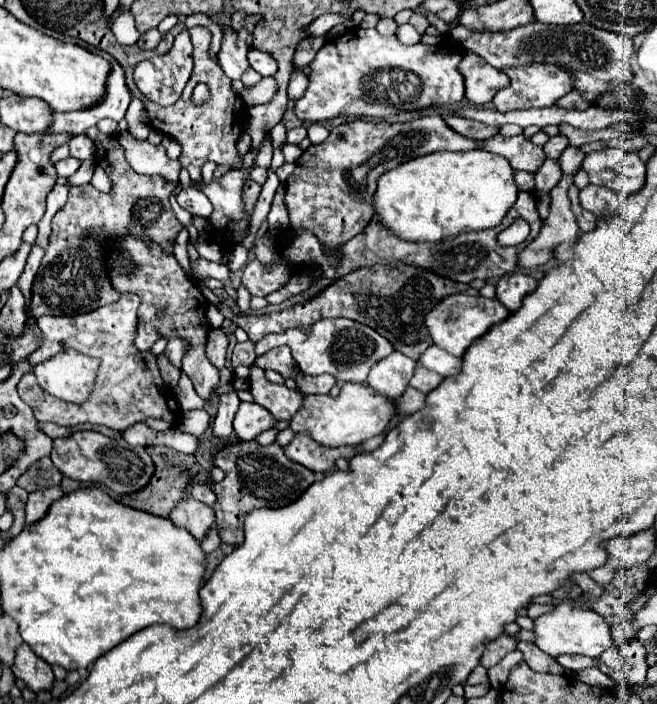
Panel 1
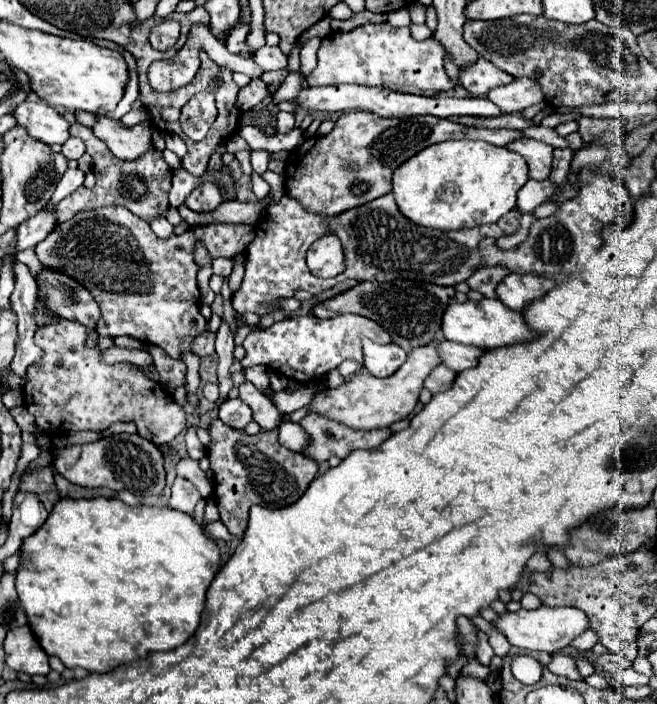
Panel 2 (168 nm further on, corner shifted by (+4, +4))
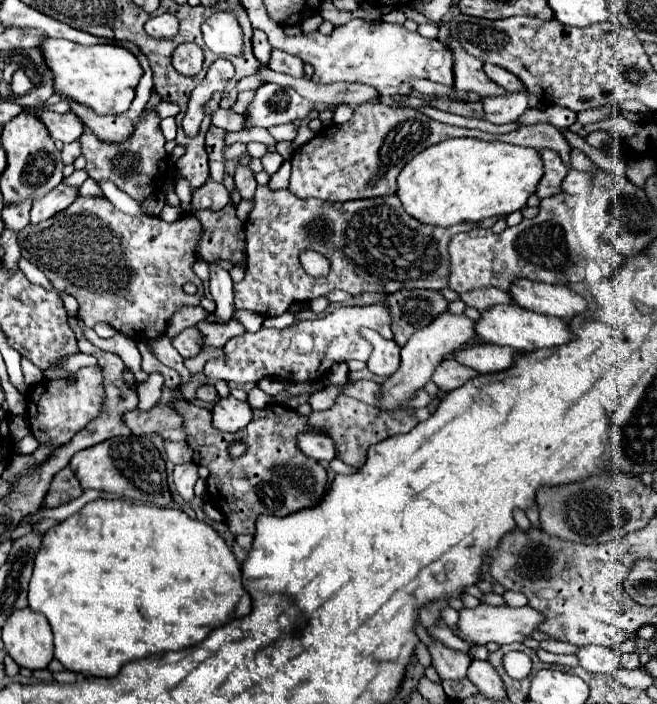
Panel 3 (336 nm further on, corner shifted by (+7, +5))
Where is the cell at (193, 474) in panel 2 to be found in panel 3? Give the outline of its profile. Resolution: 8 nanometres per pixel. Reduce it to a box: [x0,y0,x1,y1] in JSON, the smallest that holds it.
[164,441,192,463]

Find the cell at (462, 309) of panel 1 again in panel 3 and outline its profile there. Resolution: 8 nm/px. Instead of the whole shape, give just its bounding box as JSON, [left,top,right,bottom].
[476,303,574,351]

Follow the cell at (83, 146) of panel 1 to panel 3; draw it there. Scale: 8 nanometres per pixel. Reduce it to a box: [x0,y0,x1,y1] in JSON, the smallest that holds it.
[62,141,80,165]

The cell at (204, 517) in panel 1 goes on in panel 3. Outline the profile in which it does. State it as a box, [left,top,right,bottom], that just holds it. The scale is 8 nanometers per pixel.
[174,463,198,501]

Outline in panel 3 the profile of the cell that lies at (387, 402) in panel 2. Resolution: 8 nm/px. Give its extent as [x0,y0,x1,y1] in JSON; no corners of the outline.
[380,311,474,409]

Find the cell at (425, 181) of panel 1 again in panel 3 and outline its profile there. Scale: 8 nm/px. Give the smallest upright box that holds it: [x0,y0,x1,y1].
[398,139,544,225]

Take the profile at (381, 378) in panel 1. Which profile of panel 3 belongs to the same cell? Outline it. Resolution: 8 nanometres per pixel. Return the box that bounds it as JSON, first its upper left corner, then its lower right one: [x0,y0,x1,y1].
[362,331,400,377]

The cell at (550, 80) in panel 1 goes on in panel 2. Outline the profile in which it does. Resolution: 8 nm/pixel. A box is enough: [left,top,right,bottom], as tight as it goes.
[487,78,545,114]

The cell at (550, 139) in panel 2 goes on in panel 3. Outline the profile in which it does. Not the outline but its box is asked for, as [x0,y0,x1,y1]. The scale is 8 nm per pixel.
[570,148,597,172]

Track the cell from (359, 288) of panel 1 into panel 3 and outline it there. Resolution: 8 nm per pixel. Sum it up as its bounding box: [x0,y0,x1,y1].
[384,291,448,347]

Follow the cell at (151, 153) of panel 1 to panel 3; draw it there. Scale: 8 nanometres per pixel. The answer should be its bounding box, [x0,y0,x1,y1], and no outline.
[68,101,134,143]

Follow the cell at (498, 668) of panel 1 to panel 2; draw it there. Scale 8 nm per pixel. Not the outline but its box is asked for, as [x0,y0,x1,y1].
[477,630,495,666]

